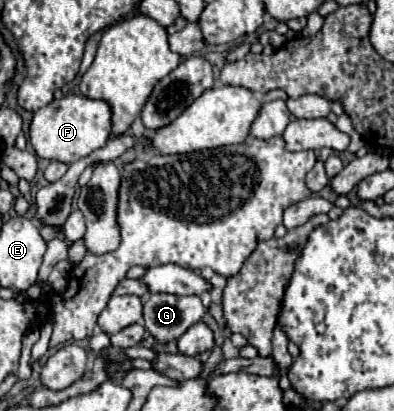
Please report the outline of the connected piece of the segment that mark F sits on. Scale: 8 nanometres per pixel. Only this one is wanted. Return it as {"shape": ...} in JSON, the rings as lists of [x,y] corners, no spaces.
{"shape":[[[64,95],[58,101],[38,109],[30,125],[30,143],[38,157],[62,163],[74,163],[80,157],[104,147],[112,133],[112,109],[108,101],[88,99],[84,95]]]}

